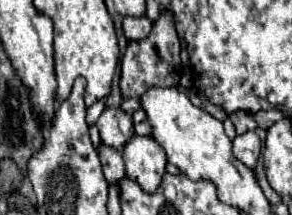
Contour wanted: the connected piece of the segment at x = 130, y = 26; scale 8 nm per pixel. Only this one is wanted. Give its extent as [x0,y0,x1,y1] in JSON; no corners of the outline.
[123,16,151,42]

